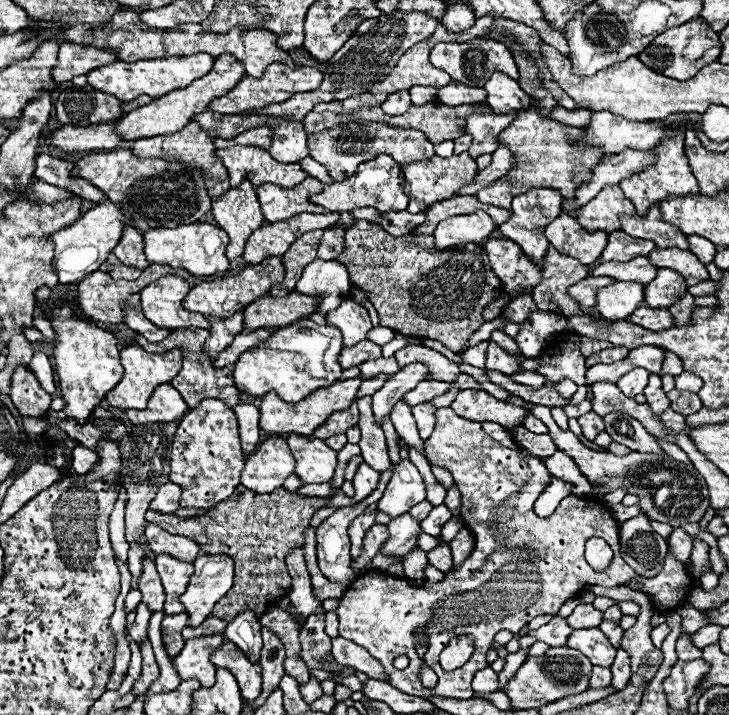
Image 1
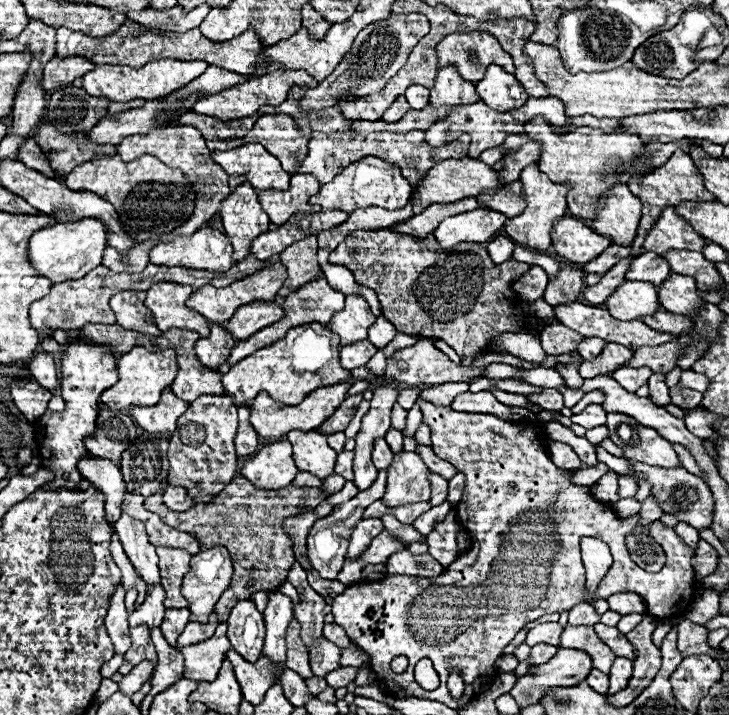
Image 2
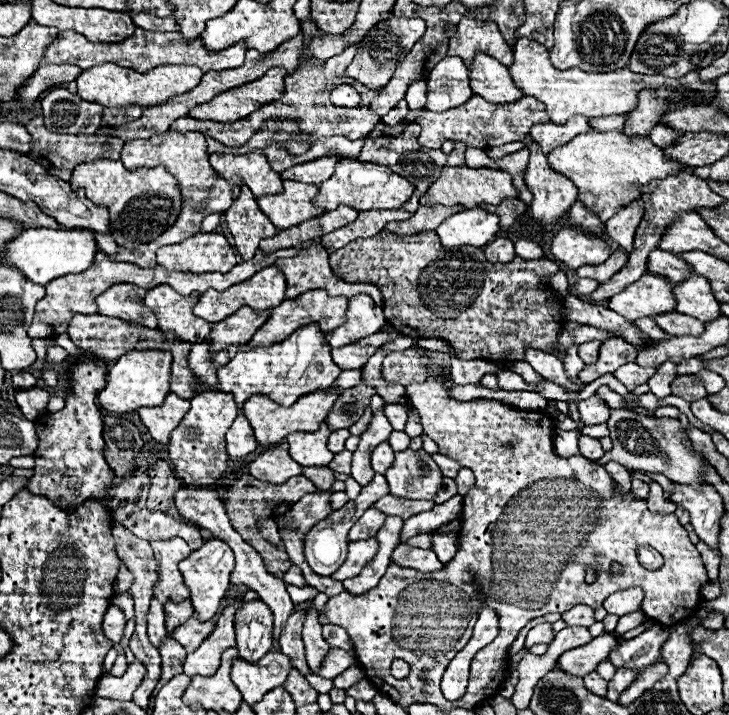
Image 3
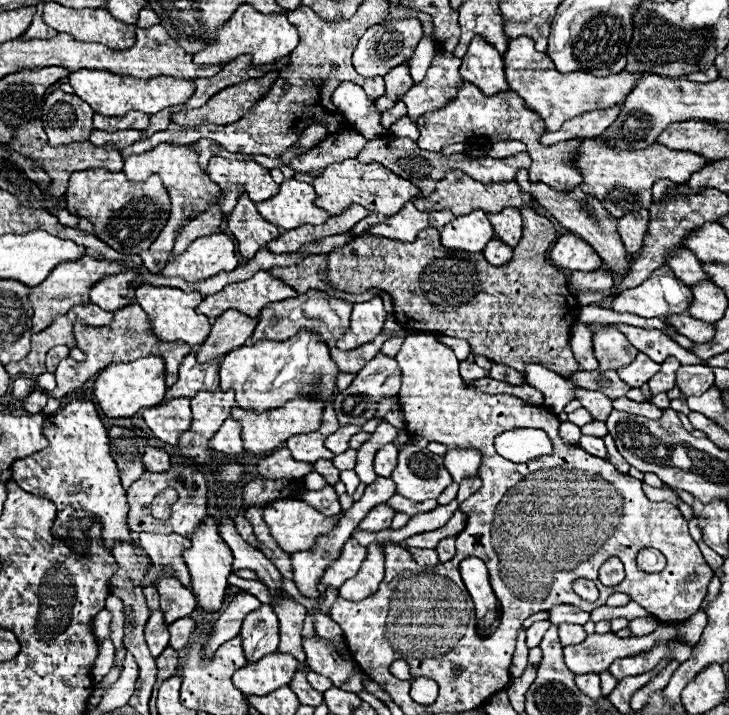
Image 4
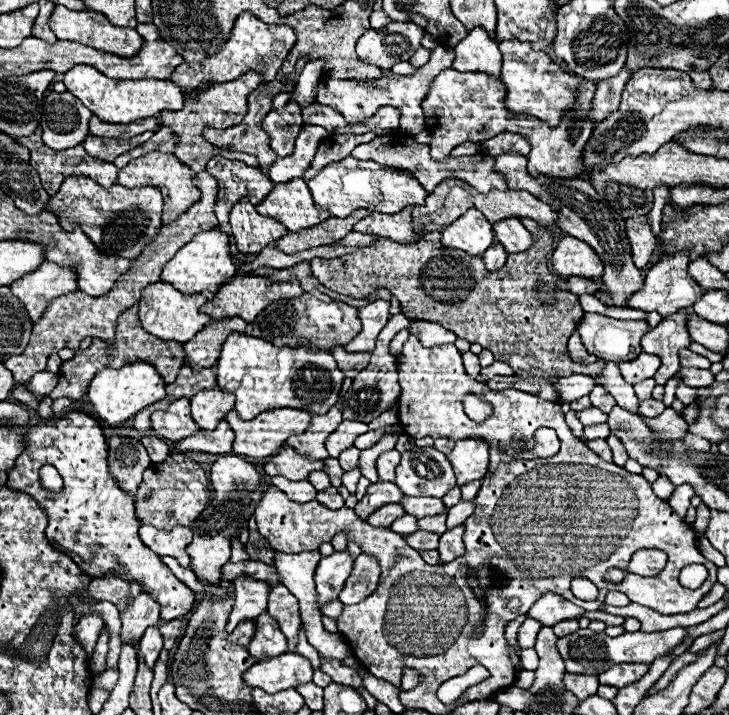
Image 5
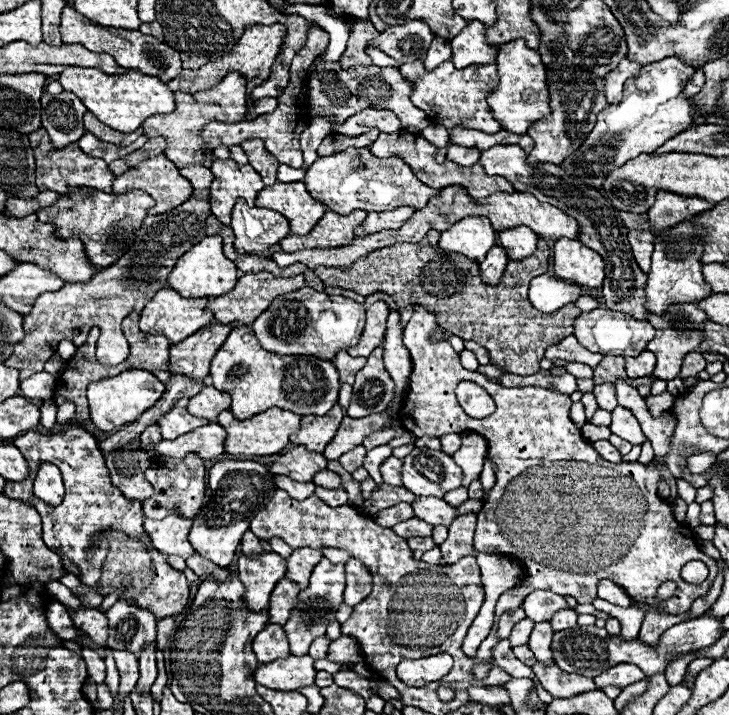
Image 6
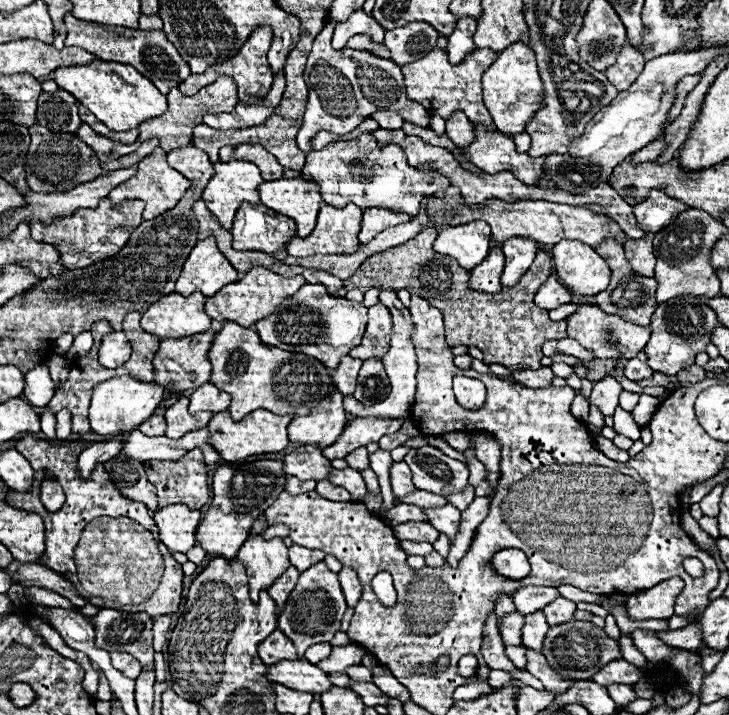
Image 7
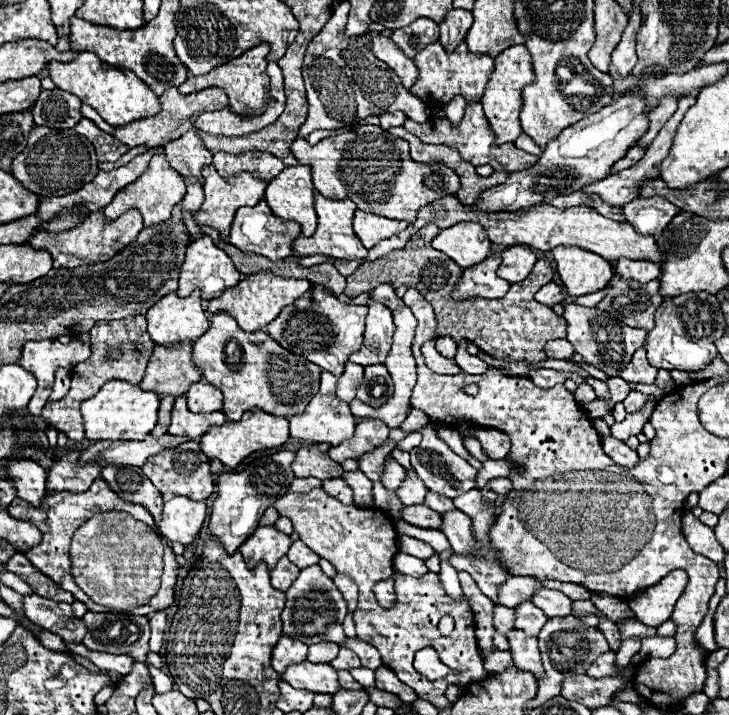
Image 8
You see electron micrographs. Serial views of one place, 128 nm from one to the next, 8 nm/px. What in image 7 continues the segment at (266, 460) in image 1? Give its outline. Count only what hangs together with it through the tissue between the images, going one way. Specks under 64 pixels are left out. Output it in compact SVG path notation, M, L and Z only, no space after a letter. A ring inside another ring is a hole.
M300 446L284 458L284 472L300 480L326 480L332 472L332 464L322 456L318 446Z

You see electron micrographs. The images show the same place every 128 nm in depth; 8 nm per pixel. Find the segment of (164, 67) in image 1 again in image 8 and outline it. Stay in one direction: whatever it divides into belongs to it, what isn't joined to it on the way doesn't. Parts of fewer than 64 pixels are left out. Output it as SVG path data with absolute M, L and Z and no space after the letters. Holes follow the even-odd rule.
M80 52L70 62L50 62L48 72L56 88L78 96L84 104L92 106L110 126L124 126L160 112L158 96L144 82L140 82L140 78L132 74L132 70L116 66L106 68L106 64L90 52Z

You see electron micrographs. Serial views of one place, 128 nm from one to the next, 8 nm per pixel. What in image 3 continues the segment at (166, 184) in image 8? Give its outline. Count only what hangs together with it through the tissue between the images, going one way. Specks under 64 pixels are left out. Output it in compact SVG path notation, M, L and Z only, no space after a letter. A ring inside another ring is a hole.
M164 132L160 136L152 136L148 140L130 140L122 148L122 162L128 170L138 170L138 168L154 168L154 166L164 166L178 182L178 188L182 192L182 210L178 220L170 230L160 234L154 242L142 244L136 250L120 248L118 256L114 256L118 262L134 262L142 268L154 268L156 266L156 252L162 246L178 244L186 240L188 236L194 236L200 230L200 222L214 212L226 212L232 206L232 190L224 178L216 178L216 172L212 166L208 166L208 154L206 154L206 138L200 132L188 132L188 134L178 134L178 132Z

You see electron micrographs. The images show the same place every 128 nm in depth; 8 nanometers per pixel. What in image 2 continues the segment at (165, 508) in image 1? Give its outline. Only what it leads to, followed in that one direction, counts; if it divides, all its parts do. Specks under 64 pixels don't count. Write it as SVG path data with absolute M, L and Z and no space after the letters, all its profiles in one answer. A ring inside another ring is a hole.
M168 486L168 490L164 492L164 504L174 512L186 512L196 506L196 502L188 498L188 490L182 486Z

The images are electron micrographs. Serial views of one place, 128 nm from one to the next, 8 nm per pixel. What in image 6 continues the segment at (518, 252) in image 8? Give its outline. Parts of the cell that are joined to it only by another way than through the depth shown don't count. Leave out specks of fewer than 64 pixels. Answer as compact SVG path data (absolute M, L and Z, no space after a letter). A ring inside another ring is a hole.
M520 226L516 230L504 230L498 236L500 236L500 246L506 248L506 254L510 260L520 262L520 260L532 256L536 250L538 236L532 234L532 230L524 228L524 226Z

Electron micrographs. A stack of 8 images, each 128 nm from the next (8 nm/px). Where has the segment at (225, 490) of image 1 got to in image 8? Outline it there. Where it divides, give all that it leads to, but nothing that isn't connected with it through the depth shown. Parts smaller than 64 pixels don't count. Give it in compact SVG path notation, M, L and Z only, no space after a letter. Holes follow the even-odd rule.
M196 382L188 388L184 394L188 400L188 408L196 414L204 412L218 412L222 410L222 394L214 386L208 386L204 382Z

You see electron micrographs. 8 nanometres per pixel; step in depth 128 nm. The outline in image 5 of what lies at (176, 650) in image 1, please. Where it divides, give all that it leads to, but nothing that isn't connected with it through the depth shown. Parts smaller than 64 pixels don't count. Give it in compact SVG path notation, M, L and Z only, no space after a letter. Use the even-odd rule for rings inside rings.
M68 412L62 420L40 422L38 426L34 426L34 440L32 428L26 432L24 452L16 460L16 468L8 472L6 486L36 498L36 502L48 516L46 538L56 548L76 554L86 564L90 564L94 558L114 558L114 562L130 570L132 578L142 584L142 592L160 604L162 620L168 622L184 616L192 610L194 592L168 570L168 566L160 560L156 552L148 550L148 546L140 542L140 520L136 518L134 498L130 494L124 494L116 486L116 482L112 482L106 458L108 446L100 424L84 412ZM44 464L56 466L56 470L64 478L62 494L40 488L38 470Z

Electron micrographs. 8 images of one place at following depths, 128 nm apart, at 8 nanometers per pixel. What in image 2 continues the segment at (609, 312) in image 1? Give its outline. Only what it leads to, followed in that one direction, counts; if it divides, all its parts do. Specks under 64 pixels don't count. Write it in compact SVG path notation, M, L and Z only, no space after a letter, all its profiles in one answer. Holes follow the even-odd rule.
M624 282L608 300L608 312L618 320L636 320L660 310L656 286L652 282Z

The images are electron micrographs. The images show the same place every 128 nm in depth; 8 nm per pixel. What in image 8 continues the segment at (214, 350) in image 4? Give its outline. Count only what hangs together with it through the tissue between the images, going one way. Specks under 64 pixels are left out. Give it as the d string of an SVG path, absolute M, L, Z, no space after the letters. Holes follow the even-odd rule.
M180 342L180 346L172 346L172 350L154 346L154 354L138 386L156 394L182 396L188 386L200 378L202 370L192 366L192 342Z

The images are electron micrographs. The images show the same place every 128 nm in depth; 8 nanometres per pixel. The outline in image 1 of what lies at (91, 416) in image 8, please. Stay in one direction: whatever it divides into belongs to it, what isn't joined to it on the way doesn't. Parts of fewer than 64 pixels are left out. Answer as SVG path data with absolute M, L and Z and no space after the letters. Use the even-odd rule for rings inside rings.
M130 344L120 352L120 362L124 366L124 378L106 394L106 400L110 406L120 408L120 410L128 410L128 408L136 408L136 410L144 410L152 392L156 390L156 386L160 384L168 384L172 382L172 378L180 372L182 368L182 350L180 348L172 348L164 354L150 354L146 350L142 350L138 344Z

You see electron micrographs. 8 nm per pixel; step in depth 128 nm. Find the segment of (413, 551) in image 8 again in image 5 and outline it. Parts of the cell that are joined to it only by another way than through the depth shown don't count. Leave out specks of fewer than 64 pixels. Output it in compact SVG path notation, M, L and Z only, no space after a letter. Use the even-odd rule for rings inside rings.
M418 530L416 534L406 536L406 542L408 542L408 544L414 548L414 550L422 552L422 550L437 549L439 538L440 536L438 534L426 532L426 530Z

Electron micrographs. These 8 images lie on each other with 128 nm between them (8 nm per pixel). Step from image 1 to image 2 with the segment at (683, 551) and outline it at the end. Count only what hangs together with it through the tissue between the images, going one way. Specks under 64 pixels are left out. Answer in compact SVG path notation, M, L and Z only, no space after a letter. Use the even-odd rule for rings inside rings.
M680 522L680 524L676 526L676 532L680 534L680 538L682 538L688 546L696 548L696 544L698 544L698 540L700 540L700 536L698 536L698 530L696 530L696 528L692 528L692 526L688 526L688 524Z

